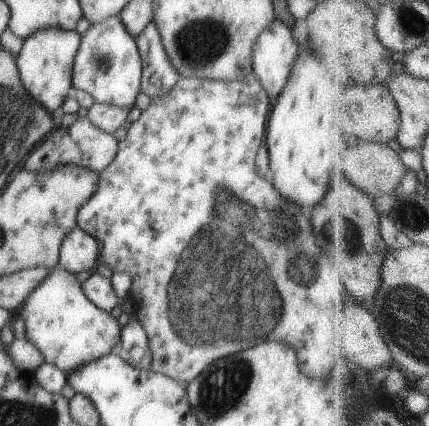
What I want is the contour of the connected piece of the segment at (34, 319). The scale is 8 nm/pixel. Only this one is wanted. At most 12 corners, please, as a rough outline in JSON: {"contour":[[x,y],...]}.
{"contour":[[59,265],[17,312],[66,376],[116,350],[119,324]]}

